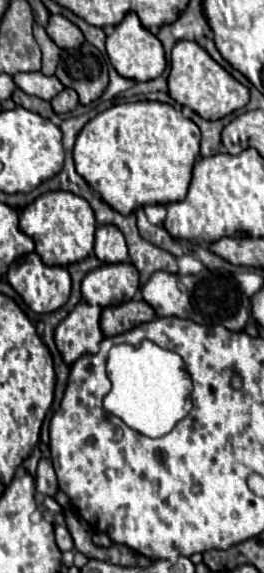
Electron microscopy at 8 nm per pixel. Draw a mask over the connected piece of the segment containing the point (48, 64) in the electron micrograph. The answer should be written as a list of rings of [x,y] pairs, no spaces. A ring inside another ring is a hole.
[[[34,24],[34,38],[36,38],[38,46],[42,48],[42,74],[54,76],[58,60],[60,60],[60,48],[48,38],[46,30],[38,24]]]

